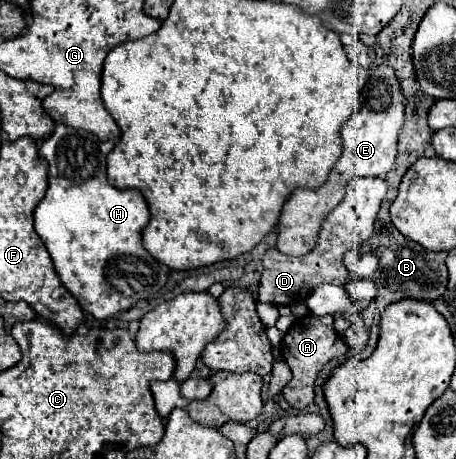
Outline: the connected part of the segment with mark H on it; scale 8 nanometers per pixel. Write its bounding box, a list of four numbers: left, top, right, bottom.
[35,123,167,319]

